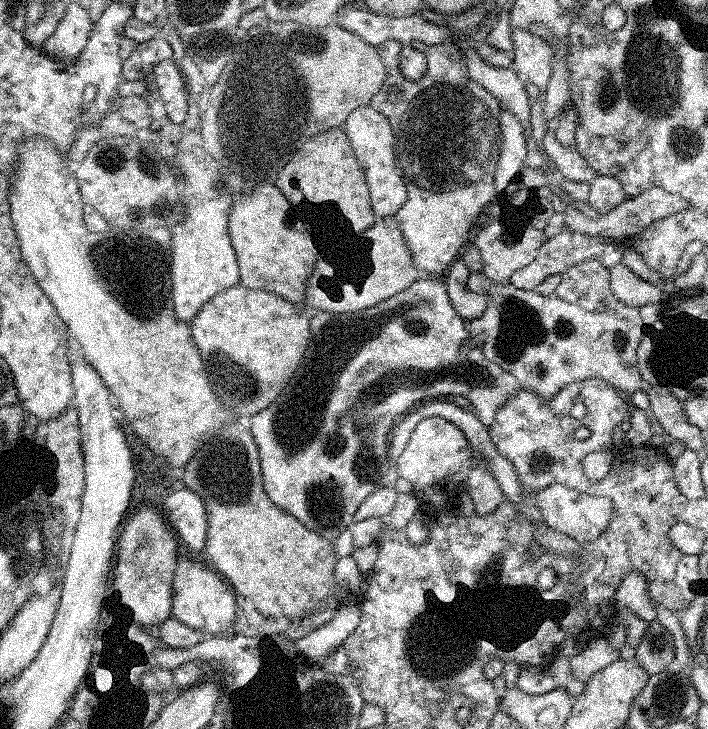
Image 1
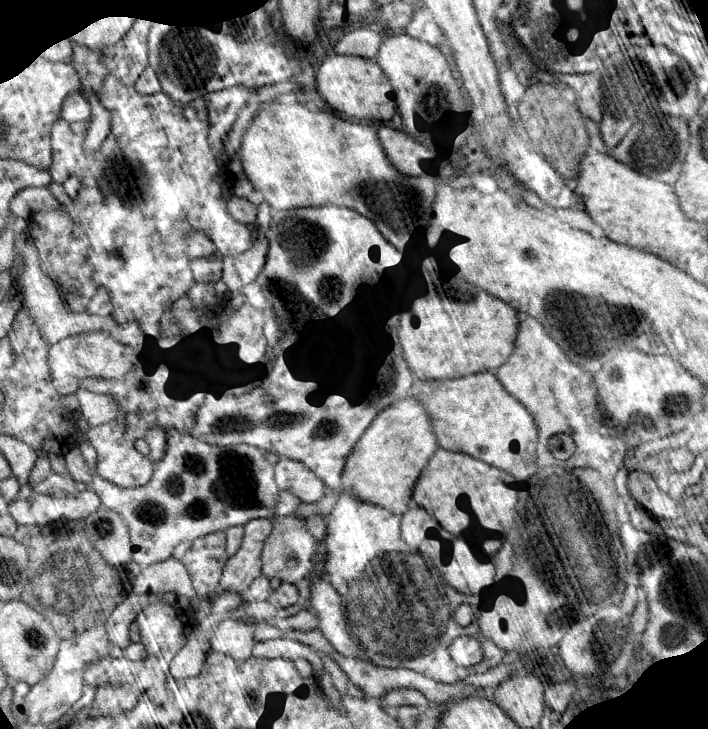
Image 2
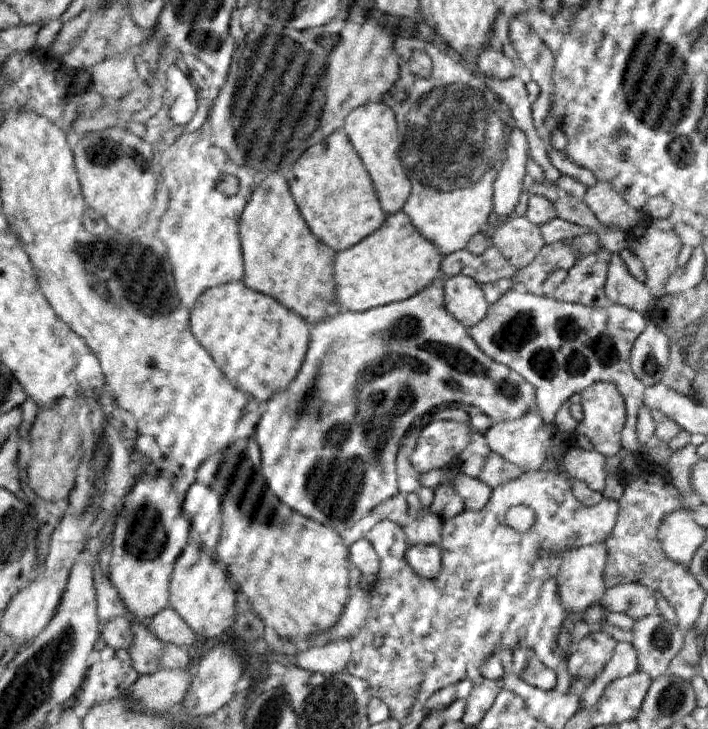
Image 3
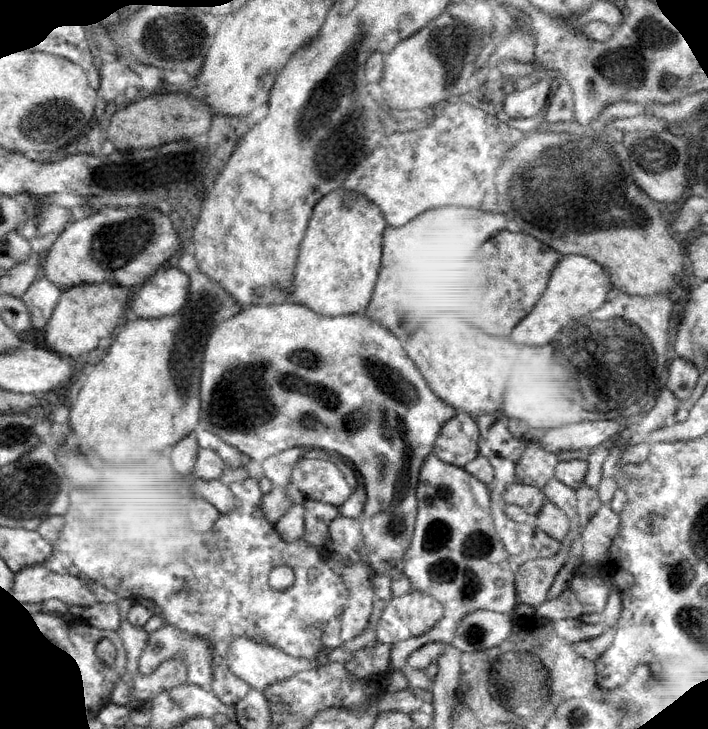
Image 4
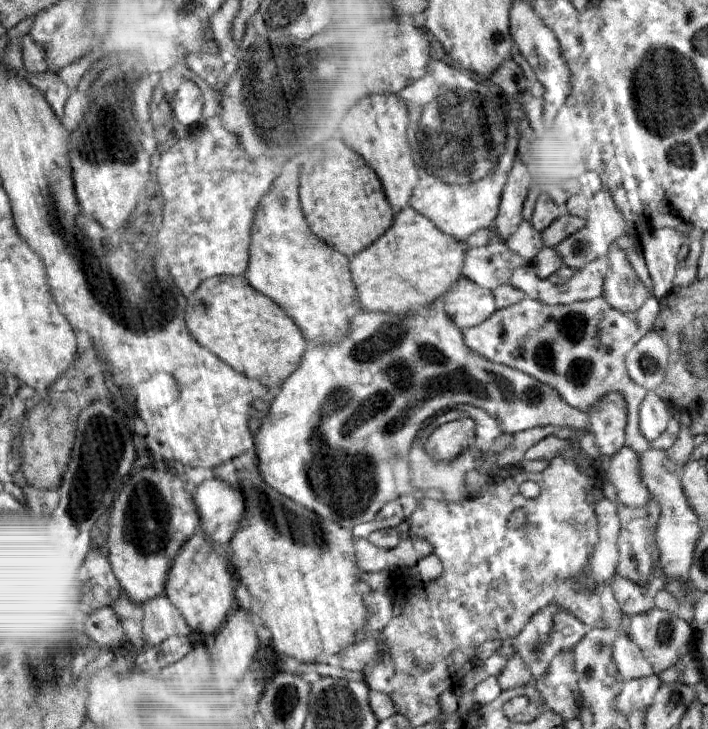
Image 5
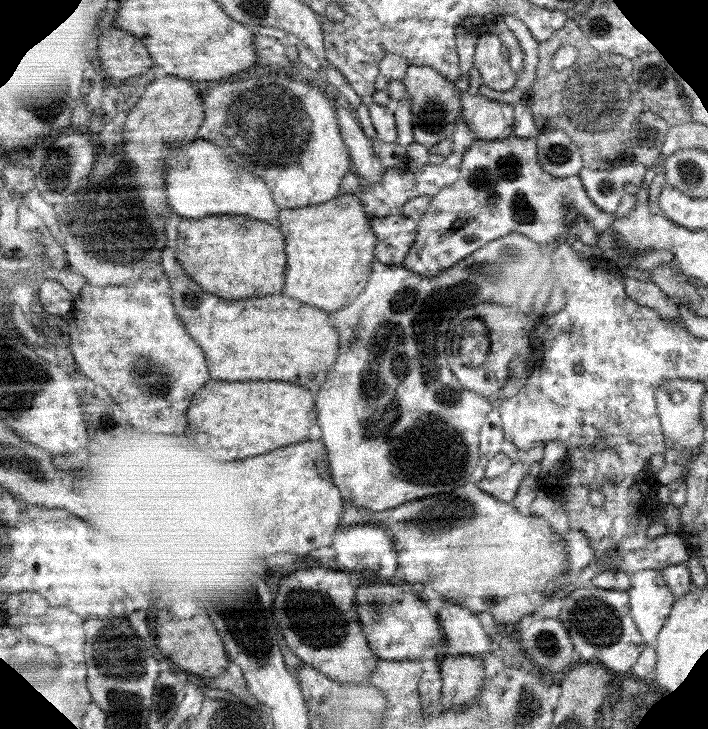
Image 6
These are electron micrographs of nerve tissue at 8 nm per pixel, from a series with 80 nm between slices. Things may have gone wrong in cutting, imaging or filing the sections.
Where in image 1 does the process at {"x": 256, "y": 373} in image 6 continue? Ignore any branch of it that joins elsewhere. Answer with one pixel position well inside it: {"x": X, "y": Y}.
{"x": 276, "y": 254}

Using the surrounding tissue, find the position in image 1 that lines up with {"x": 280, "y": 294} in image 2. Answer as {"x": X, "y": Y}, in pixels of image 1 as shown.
{"x": 378, "y": 464}

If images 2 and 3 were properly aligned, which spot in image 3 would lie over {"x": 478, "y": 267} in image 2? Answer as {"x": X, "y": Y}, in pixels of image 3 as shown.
{"x": 197, "y": 379}

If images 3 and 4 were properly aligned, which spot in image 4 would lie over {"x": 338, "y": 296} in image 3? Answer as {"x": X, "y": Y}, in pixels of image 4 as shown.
{"x": 410, "y": 322}

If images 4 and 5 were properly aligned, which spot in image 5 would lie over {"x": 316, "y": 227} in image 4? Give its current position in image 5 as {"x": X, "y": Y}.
{"x": 213, "y": 343}

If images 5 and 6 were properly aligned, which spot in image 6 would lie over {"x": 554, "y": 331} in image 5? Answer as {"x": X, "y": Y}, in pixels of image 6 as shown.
{"x": 471, "y": 199}

